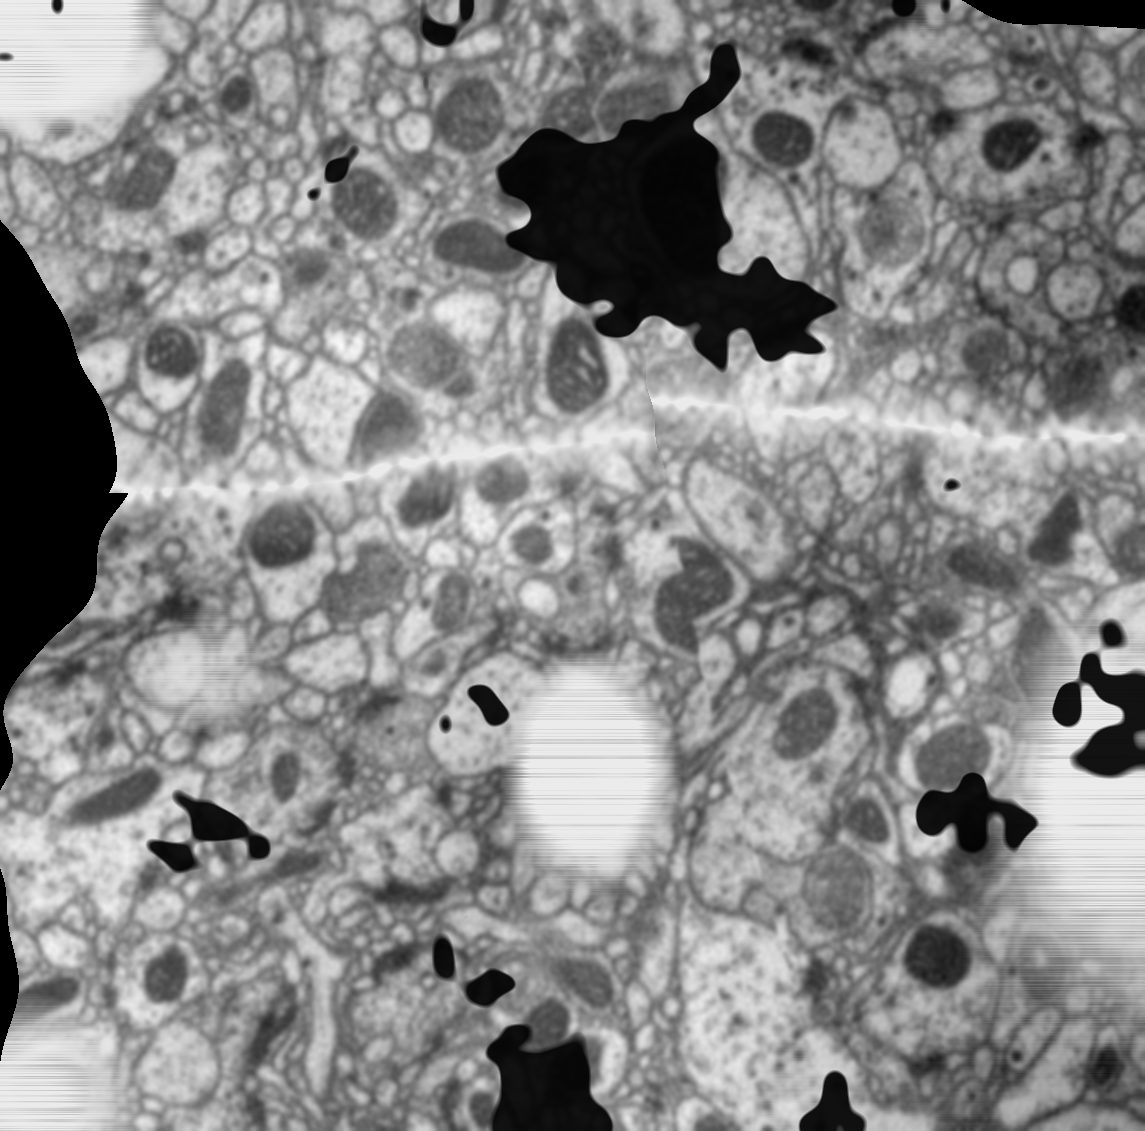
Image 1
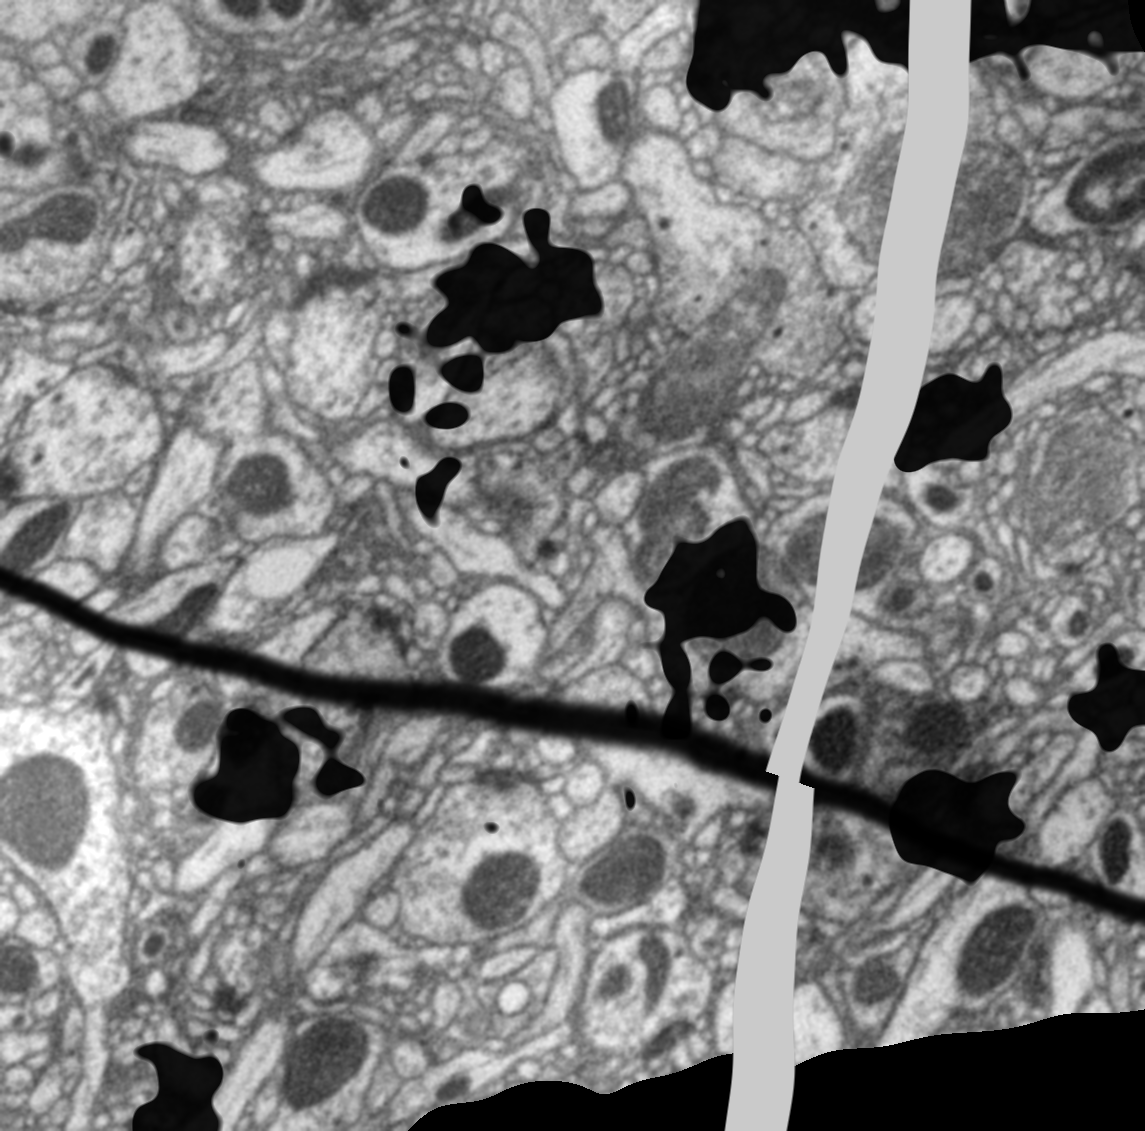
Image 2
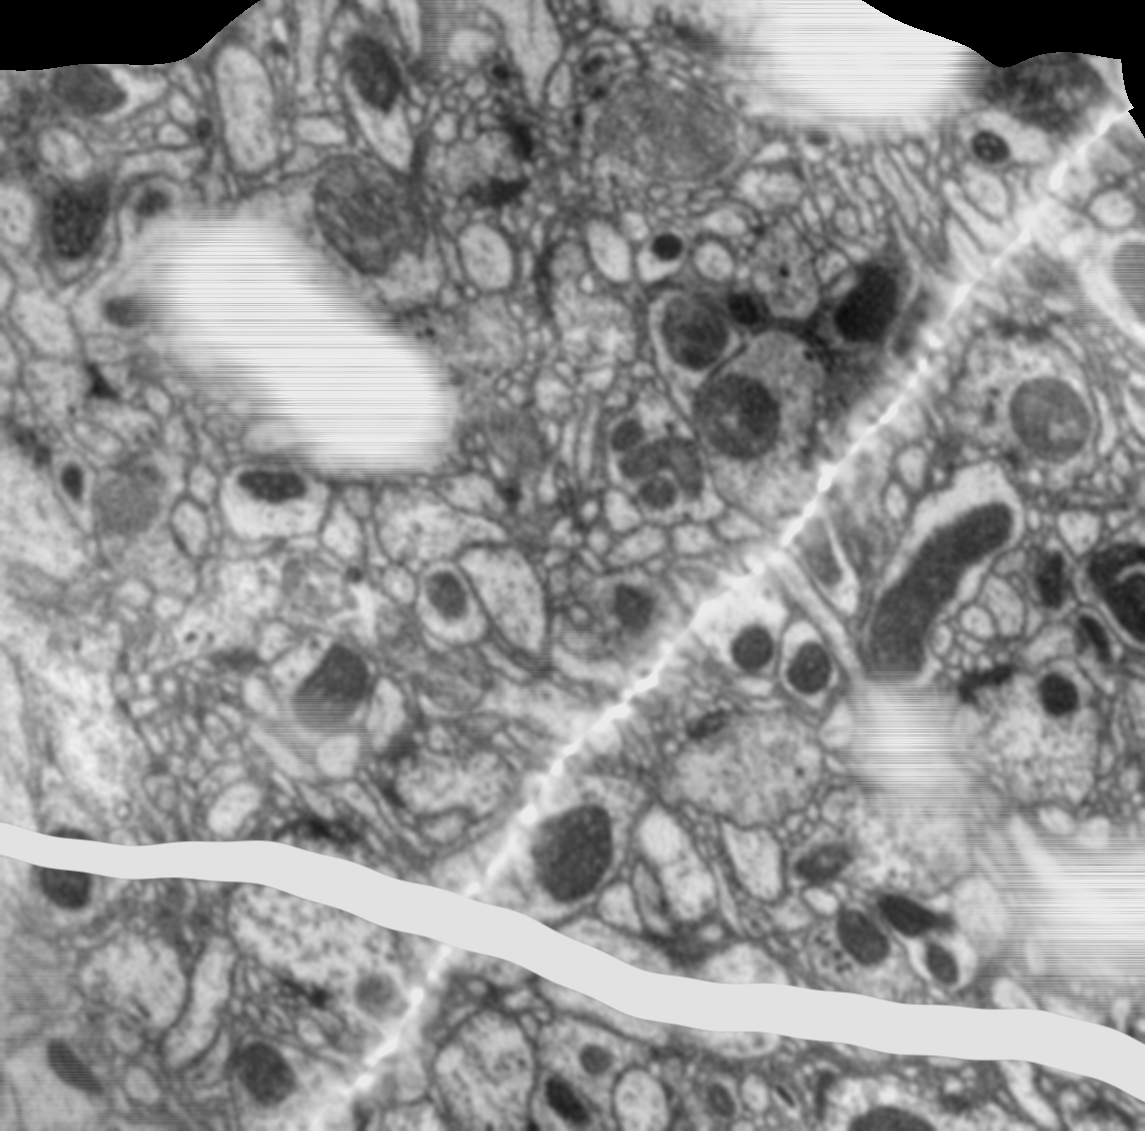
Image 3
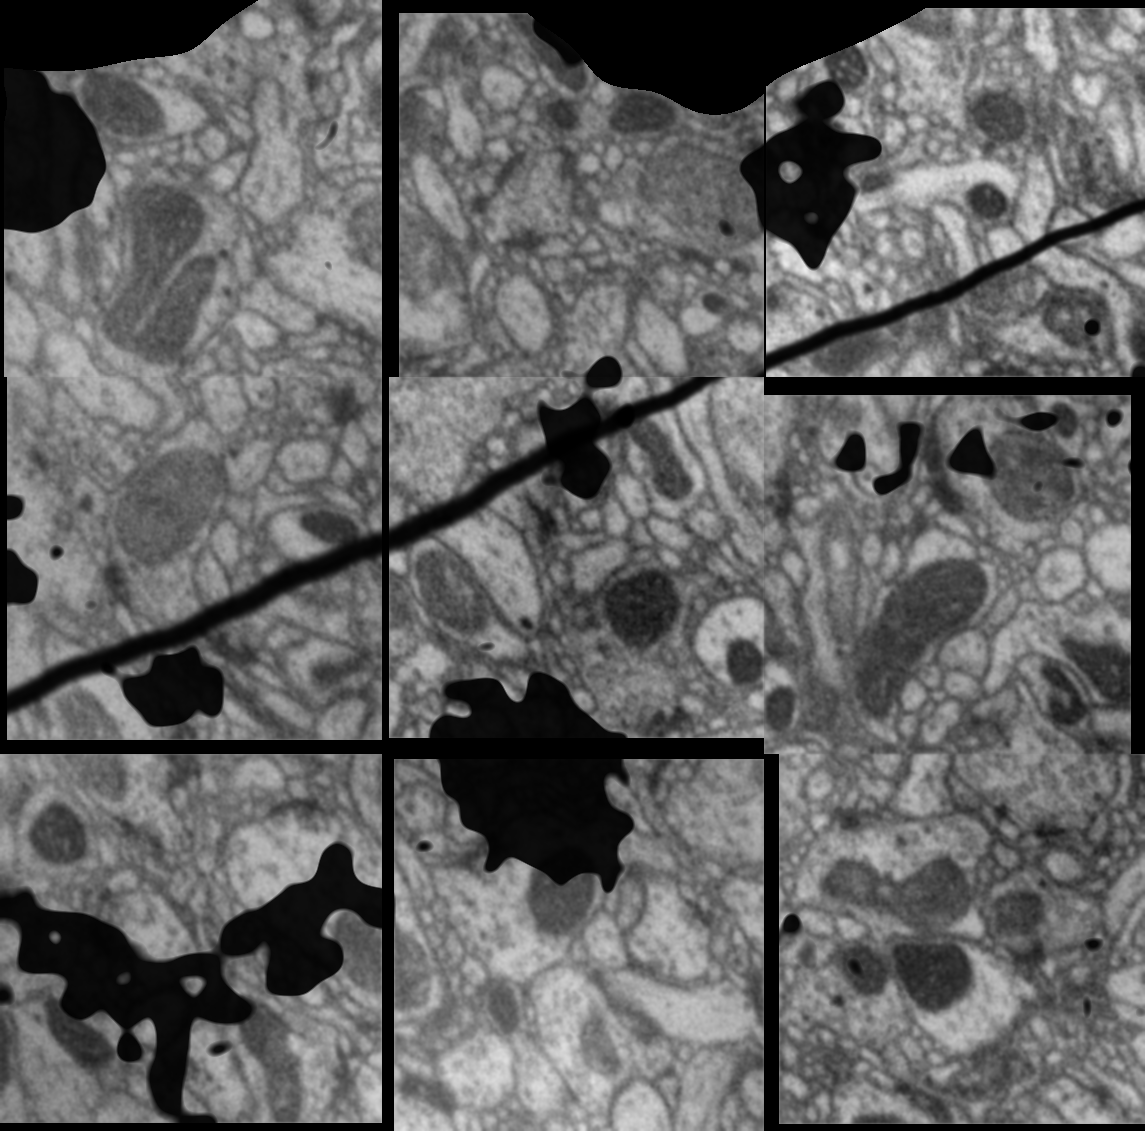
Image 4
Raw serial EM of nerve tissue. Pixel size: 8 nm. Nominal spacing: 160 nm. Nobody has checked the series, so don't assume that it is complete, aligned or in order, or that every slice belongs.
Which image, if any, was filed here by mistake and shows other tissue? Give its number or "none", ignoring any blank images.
1

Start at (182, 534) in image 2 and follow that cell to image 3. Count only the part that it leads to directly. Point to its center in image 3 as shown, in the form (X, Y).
(620, 908)

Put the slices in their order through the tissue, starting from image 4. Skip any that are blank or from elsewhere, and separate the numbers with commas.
4, 3, 2

